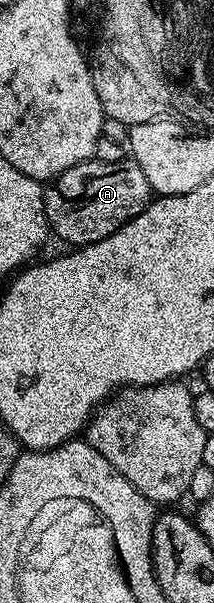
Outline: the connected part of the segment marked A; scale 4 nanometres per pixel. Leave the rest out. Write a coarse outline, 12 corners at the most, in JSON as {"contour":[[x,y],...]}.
{"contour":[[90,159],[44,186],[66,246],[107,239],[151,200],[132,160]]}

